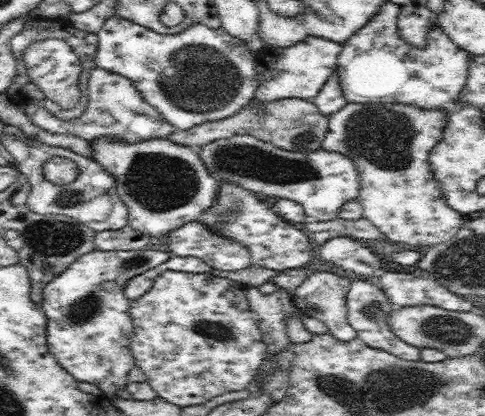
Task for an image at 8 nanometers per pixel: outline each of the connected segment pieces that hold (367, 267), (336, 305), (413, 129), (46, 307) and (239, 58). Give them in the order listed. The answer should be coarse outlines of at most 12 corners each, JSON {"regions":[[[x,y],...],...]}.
{"regions":[[[333,235],[316,247],[323,262],[370,276],[380,258],[363,241]],[[327,271],[307,276],[292,294],[299,312],[348,342],[351,282]],[[347,103],[322,149],[360,174],[362,216],[406,248],[451,239],[429,152],[446,114]],[[172,255],[77,258],[44,287],[50,354],[111,400],[135,365],[124,287]],[[119,17],[95,67],[176,129],[255,98],[255,56],[222,28],[160,34]]]}

